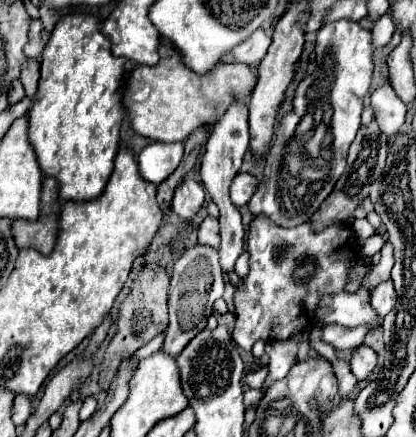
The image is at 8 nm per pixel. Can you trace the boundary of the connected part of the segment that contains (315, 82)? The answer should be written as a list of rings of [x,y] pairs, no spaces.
[[[357,21],[325,23],[317,33],[315,53],[315,71],[301,83],[293,111],[277,127],[277,137],[267,153],[267,179],[261,185],[261,195],[253,195],[247,203],[251,215],[263,213],[281,227],[305,223],[345,171],[347,149],[361,125],[363,99],[373,77],[371,33]]]

